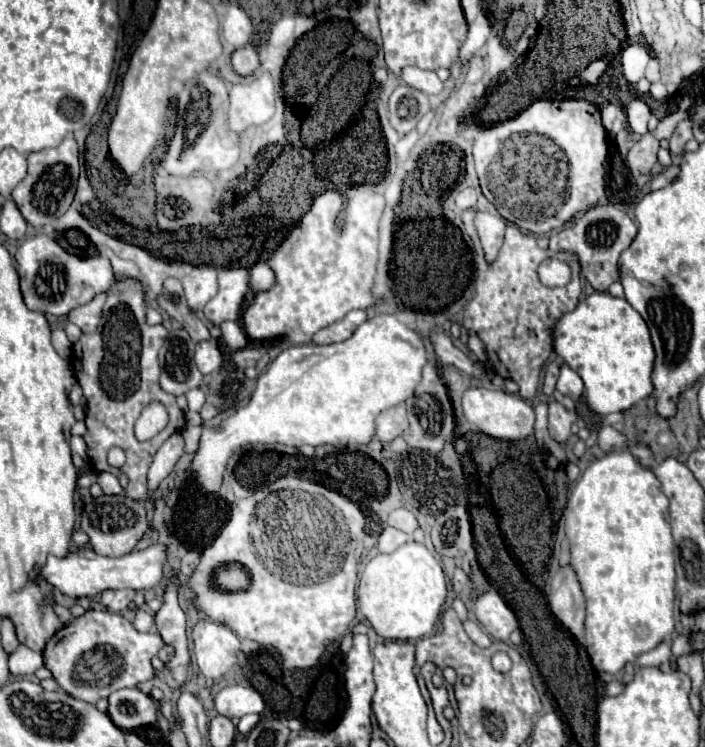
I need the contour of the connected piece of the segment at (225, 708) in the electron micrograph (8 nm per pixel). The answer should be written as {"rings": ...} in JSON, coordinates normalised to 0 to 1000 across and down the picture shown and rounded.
{"rings":[[[332,916],[323,921],[315,921],[306,929],[306,950],[323,961],[343,961],[346,956],[363,953],[369,956],[374,950],[372,932],[355,918],[355,916]]]}

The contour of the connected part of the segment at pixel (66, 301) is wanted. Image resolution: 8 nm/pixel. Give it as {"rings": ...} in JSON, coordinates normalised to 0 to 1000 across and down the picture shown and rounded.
{"rings":[[[51,313],[26,332],[23,337],[26,348],[26,367],[28,367],[28,383],[34,394],[34,404],[43,415],[54,415],[62,420],[91,423],[102,412],[116,410],[128,404],[136,394],[153,388],[162,378],[162,364],[156,356],[156,348],[150,343],[128,343],[113,345],[105,340],[96,340],[77,319],[68,313]]]}

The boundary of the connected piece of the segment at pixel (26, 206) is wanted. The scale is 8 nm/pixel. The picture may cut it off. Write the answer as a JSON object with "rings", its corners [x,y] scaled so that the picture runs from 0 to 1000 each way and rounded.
{"rings":[[[102,182],[91,185],[79,198],[62,198],[40,206],[40,233],[17,257],[17,268],[28,278],[34,295],[51,305],[79,297],[105,268],[111,230],[111,193]]]}

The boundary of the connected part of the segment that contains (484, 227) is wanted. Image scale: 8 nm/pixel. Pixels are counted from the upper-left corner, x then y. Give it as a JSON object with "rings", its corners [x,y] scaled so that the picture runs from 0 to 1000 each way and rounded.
{"rings":[[[678,284],[675,286],[675,305],[678,305],[678,316],[684,321],[689,345],[698,351],[715,324],[715,308],[718,308],[718,295],[709,289],[698,289],[698,286],[687,286]]]}

